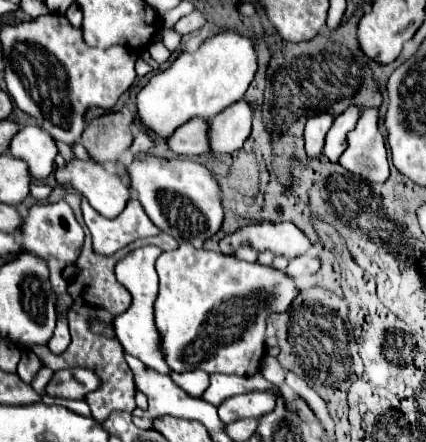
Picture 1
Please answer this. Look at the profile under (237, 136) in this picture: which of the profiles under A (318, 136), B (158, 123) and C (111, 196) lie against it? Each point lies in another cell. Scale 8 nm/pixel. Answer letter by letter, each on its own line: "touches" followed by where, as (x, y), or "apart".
A: apart
B: touches (226, 108)
C: apart

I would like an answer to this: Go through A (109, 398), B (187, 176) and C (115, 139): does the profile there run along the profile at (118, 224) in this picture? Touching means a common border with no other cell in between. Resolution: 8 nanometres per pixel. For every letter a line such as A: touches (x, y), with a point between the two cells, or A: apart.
A: touches (120, 248)
B: touches (145, 212)
C: apart

